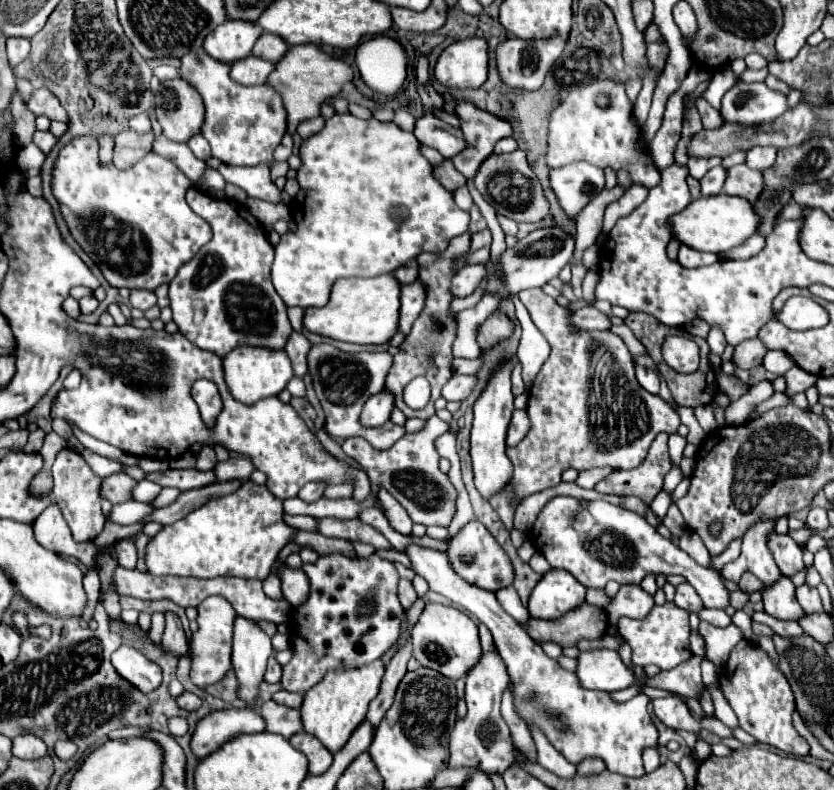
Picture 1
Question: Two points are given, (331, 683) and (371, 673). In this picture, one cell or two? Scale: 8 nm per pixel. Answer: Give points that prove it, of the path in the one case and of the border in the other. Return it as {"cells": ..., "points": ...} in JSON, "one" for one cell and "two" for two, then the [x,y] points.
{"cells":"one","points":[[340,687]]}

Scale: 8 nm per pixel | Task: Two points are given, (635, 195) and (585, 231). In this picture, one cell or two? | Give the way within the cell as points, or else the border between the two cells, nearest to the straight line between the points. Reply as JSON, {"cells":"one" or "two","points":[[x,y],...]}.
{"cells":"two","points":[[601,235],[603,217],[606,208],[611,203],[617,202],[619,199],[622,199],[624,197],[624,194],[626,193],[627,187]]}

